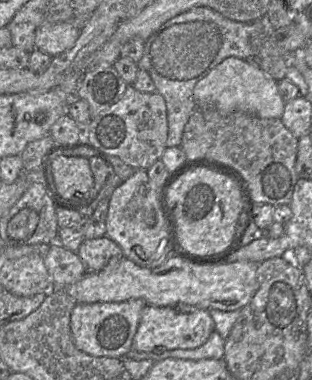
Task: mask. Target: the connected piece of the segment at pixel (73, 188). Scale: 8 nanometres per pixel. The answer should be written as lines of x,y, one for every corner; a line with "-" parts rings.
57,156
51,162
54,191
62,198
78,201
89,198
94,184
87,157

